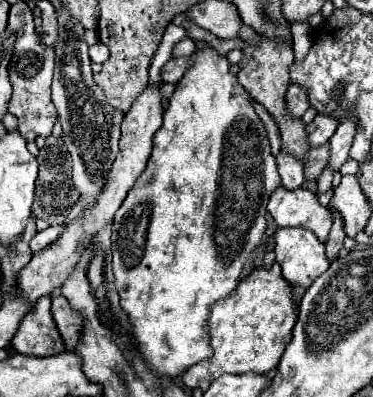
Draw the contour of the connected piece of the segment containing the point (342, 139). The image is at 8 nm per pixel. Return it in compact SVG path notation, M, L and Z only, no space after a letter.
M348 114L346 120L338 124L338 130L330 138L330 168L334 172L348 160L348 150L352 146L354 134L356 134L356 116Z

